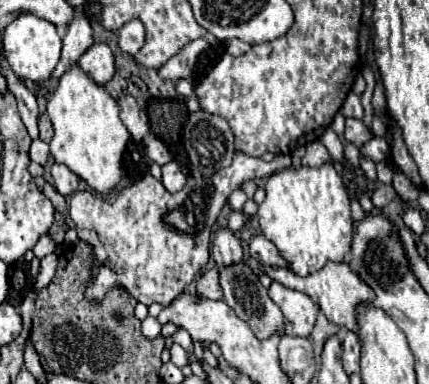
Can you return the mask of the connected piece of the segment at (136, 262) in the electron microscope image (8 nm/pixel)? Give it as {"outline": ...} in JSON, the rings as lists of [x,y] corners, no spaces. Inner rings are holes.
{"outline":[[[237,151],[227,169],[221,169],[211,177],[191,175],[187,185],[177,193],[169,193],[149,173],[121,191],[113,203],[107,203],[105,197],[91,191],[77,191],[71,197],[69,215],[75,221],[79,239],[93,245],[93,261],[97,267],[87,297],[99,301],[111,287],[119,285],[145,305],[169,305],[191,285],[195,273],[207,263],[211,229],[231,191],[245,181],[267,177],[285,165],[291,165],[289,161],[289,155],[277,155],[271,163],[265,163],[259,157]]]}

